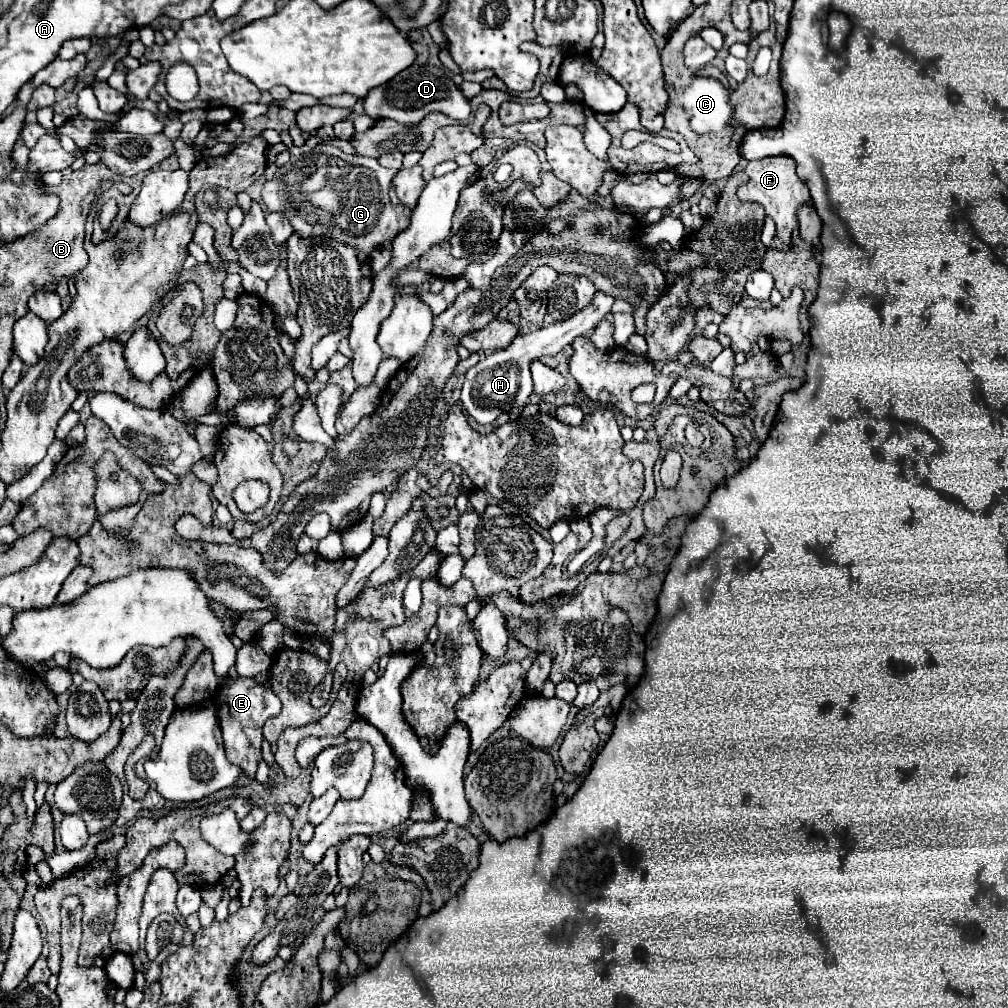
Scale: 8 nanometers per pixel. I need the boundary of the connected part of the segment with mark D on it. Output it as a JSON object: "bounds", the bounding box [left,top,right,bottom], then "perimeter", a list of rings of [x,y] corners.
{"bounds":[363,64,471,124],"perimeter":[[[413,64],[401,74],[397,74],[393,80],[389,80],[385,86],[373,88],[363,98],[365,114],[373,120],[377,118],[391,118],[403,124],[417,124],[423,120],[429,112],[445,112],[449,118],[467,120],[471,116],[471,104],[469,98],[463,96],[459,86],[453,82],[453,74],[443,66],[433,64]]]}

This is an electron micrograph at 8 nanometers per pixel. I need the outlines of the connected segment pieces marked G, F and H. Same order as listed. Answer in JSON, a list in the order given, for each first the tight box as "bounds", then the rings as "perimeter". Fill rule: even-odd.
[{"bounds":[261,142,411,256],"perimeter":[[[319,142],[315,146],[309,146],[309,144],[291,146],[289,154],[291,154],[291,160],[285,166],[277,168],[275,178],[271,182],[265,182],[261,196],[263,196],[267,210],[285,214],[291,226],[295,228],[295,232],[301,234],[303,238],[335,238],[343,244],[357,248],[357,252],[369,256],[377,246],[393,240],[403,228],[407,228],[411,208],[393,206],[387,194],[389,182],[395,176],[393,168],[381,166],[375,158],[349,156],[329,142]]]},{"bounds":[739,156,811,246],"perimeter":[[[771,156],[771,158],[751,160],[751,162],[747,162],[743,172],[749,176],[749,182],[739,188],[739,198],[741,200],[755,200],[755,202],[763,204],[765,214],[771,216],[777,224],[777,238],[789,246],[791,244],[791,232],[797,228],[795,212],[801,204],[811,202],[807,186],[795,174],[795,160],[789,156]]]},{"bounds":[461,292,614,424],"perimeter":[[[597,292],[591,304],[583,308],[579,314],[571,316],[569,320],[541,326],[529,332],[527,336],[517,336],[509,348],[497,350],[481,362],[477,362],[473,368],[469,368],[461,388],[461,404],[465,406],[469,416],[479,424],[493,424],[501,412],[515,412],[523,408],[533,394],[533,382],[529,382],[529,364],[543,356],[557,354],[559,350],[569,346],[573,338],[589,334],[597,326],[597,322],[611,312],[614,302],[613,296]]]}]

